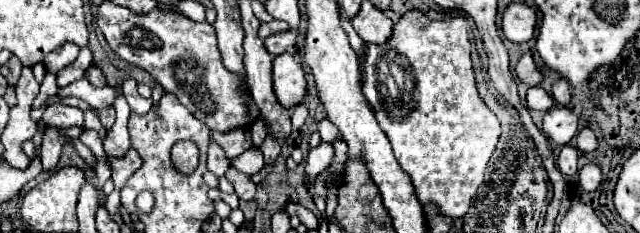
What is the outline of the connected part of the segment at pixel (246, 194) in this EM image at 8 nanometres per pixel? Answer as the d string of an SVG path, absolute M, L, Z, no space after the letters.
M230 167L230 169L228 169L228 173L226 173L226 177L232 181L234 191L236 191L236 195L238 195L240 199L250 201L250 199L254 197L254 183L250 181L250 177L248 177L248 175L244 175L244 173L236 171L234 167Z

